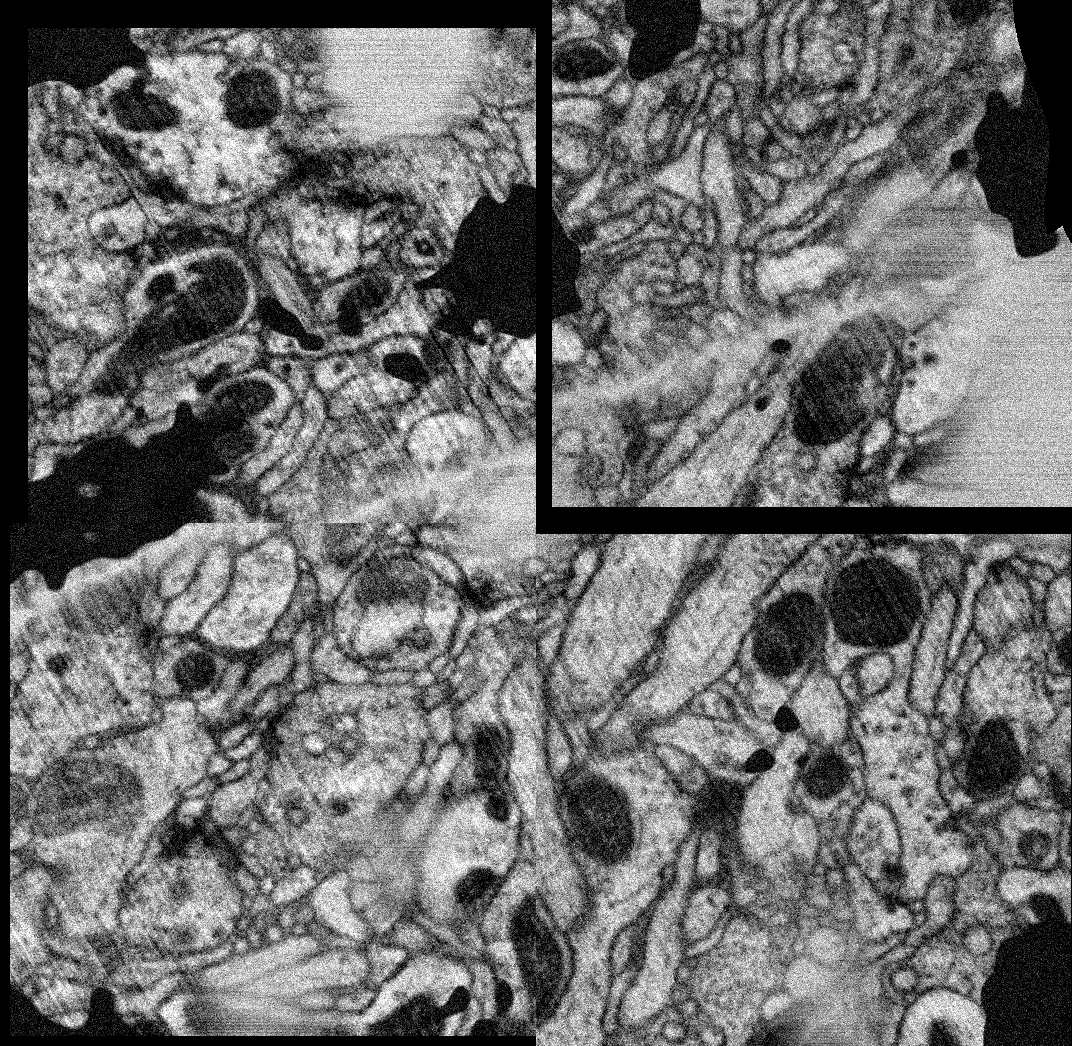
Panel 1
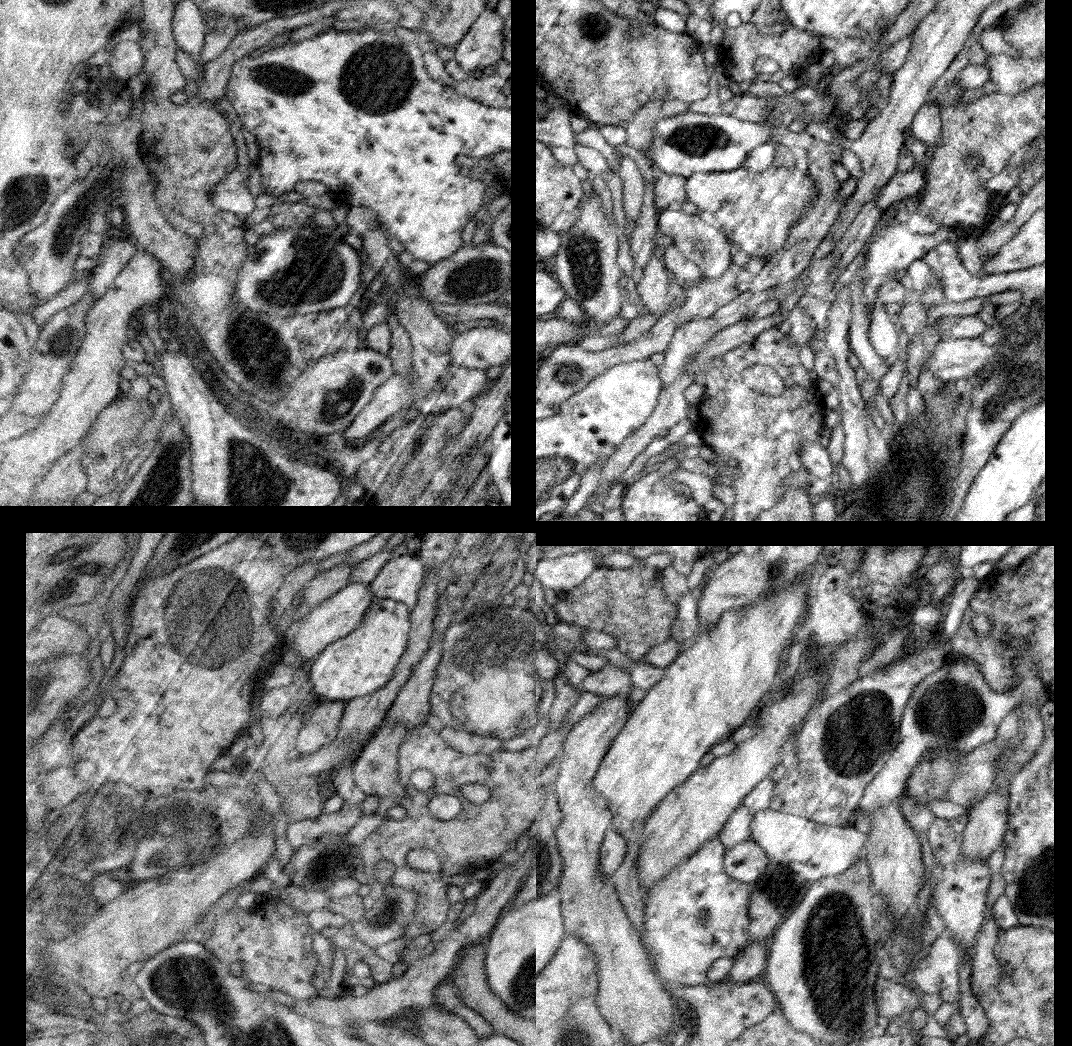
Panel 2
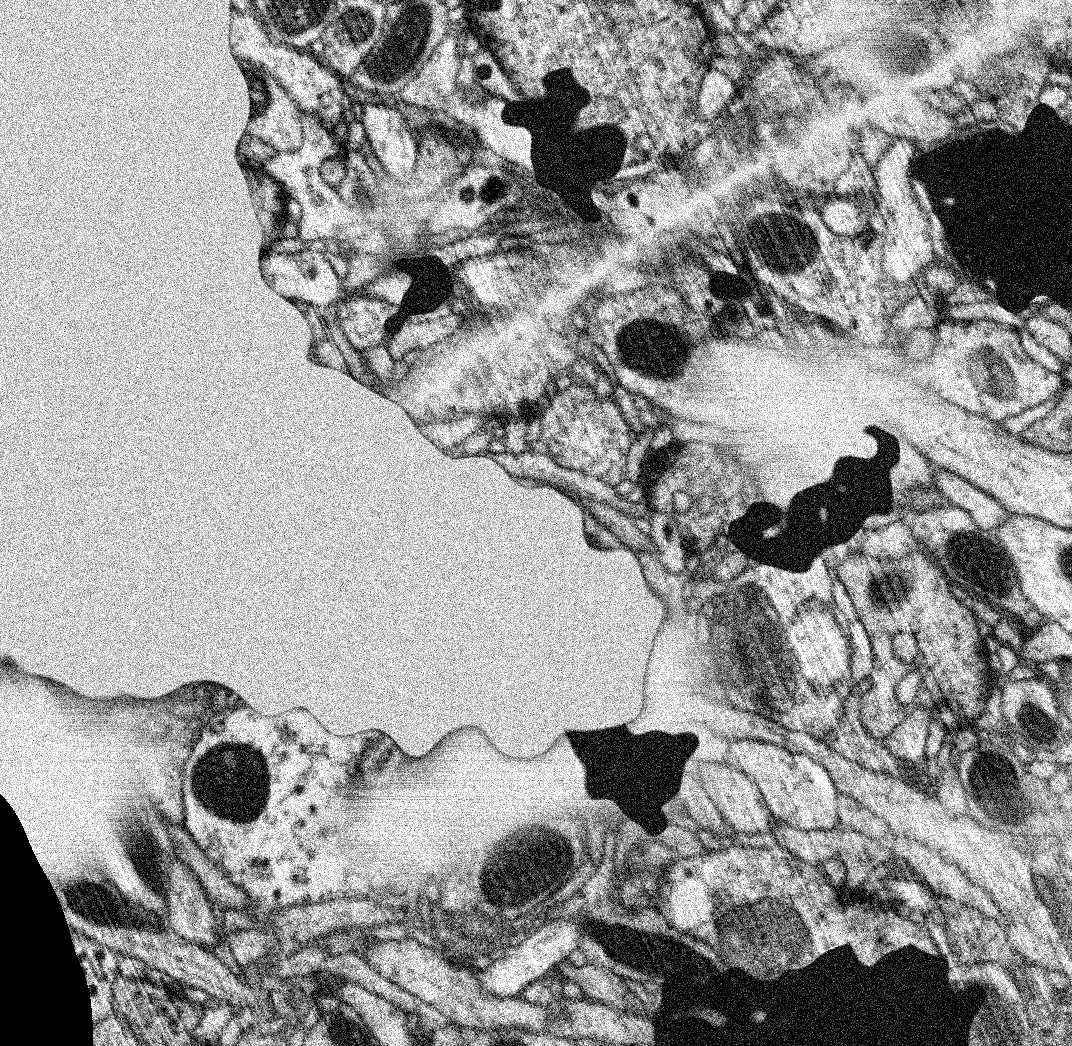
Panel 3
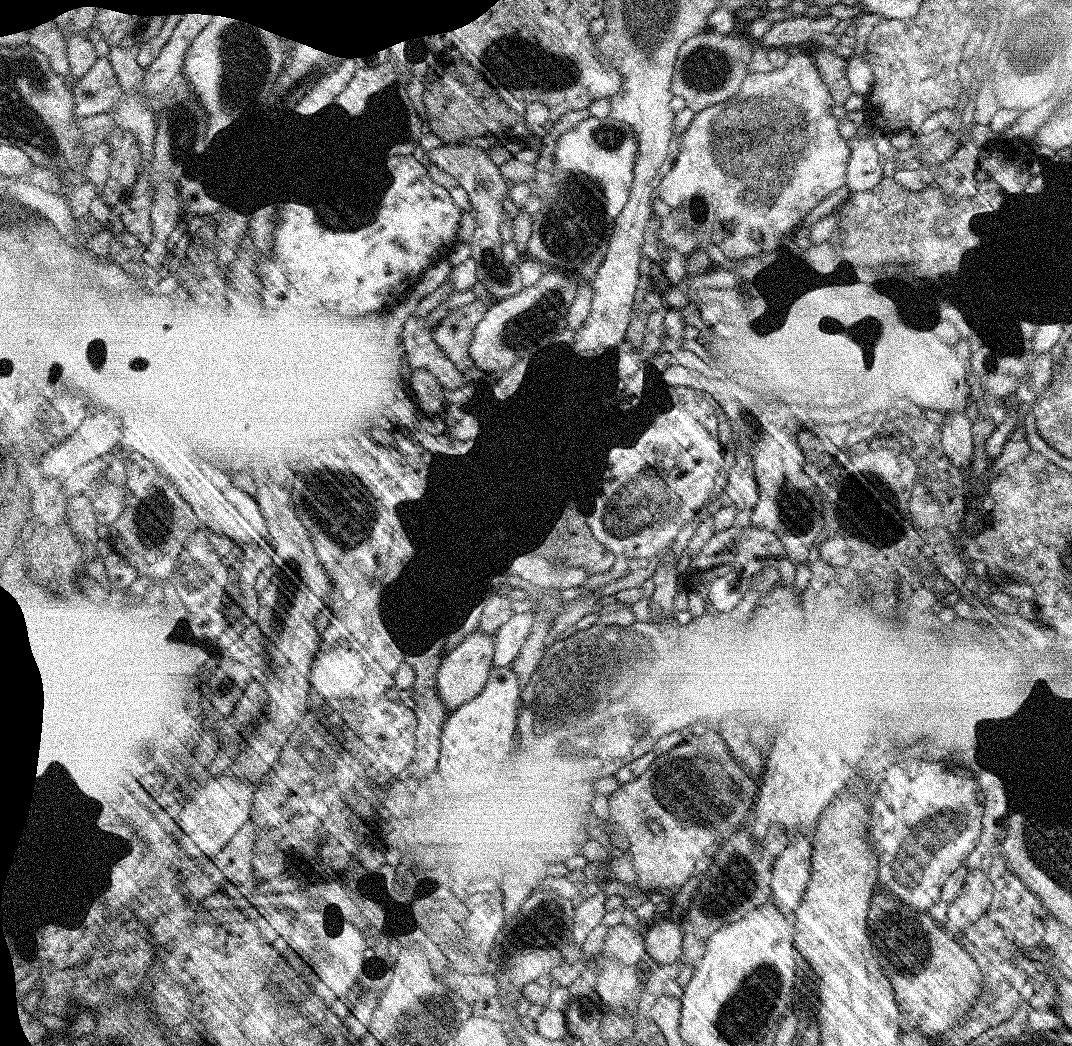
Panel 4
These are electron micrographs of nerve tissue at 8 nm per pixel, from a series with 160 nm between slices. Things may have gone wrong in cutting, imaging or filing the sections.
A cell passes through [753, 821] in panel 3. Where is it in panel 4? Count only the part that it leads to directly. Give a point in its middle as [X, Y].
[464, 675]

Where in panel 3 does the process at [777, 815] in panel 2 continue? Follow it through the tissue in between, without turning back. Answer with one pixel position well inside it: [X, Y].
[908, 248]

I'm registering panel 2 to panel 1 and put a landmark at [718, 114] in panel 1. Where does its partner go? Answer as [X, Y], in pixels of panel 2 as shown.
[840, 200]

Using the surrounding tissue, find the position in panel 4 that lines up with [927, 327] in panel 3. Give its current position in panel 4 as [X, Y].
[953, 760]

